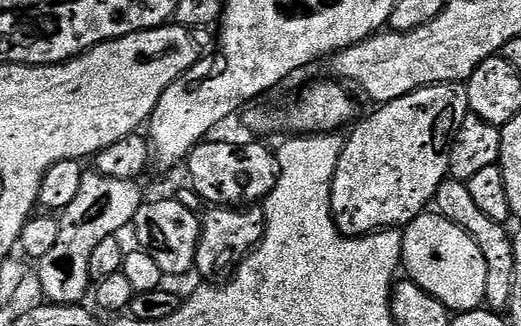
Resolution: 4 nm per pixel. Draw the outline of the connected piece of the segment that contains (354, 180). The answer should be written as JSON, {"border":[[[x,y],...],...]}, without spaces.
{"border":[[[460,83],[428,85],[402,95],[397,101],[383,102],[377,109],[380,110],[370,114],[364,122],[361,120],[351,130],[352,138],[349,136],[345,140],[338,167],[334,171],[332,217],[346,237],[364,237],[381,229],[409,225],[419,213],[433,204],[438,187],[449,176],[452,141],[470,112],[467,88]]]}

